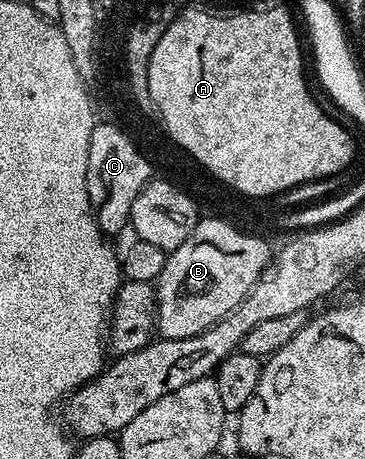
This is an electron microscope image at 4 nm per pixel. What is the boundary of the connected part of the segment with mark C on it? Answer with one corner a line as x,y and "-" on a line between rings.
100,122
93,126
90,133
86,185
96,212
96,220
105,236
113,237
123,227
129,226
134,197
138,197
140,190
148,184
146,177
150,163
137,147
135,138
131,134
128,136
122,128
115,127
112,123

